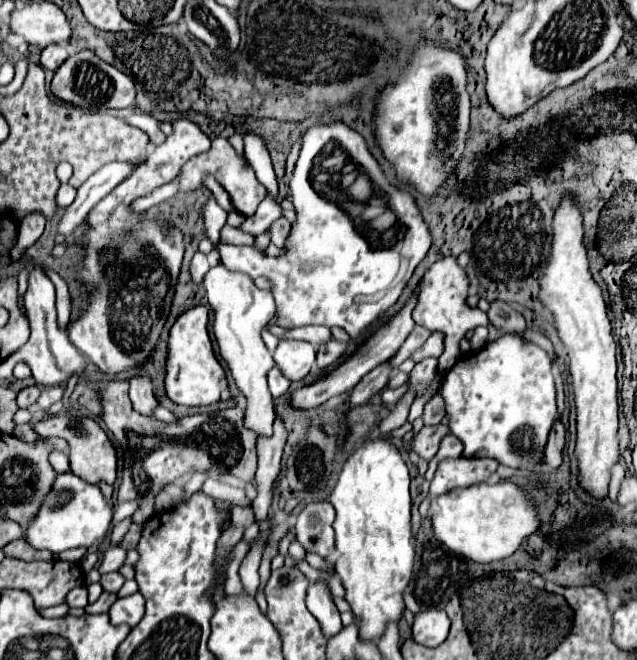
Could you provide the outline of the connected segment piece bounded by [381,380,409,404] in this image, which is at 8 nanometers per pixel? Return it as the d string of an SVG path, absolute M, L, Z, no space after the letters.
M409 380L403 384L403 386L399 386L399 388L395 388L395 390L385 390L383 394L381 394L381 400L383 400L383 404L395 404L403 394L405 394L405 390L409 388Z

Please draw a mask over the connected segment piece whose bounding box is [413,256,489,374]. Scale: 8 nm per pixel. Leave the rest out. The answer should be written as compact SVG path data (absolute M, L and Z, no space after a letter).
M453 256L437 260L419 282L419 302L413 310L413 318L417 324L429 328L431 332L437 332L437 330L445 332L445 350L439 358L439 372L441 374L445 374L445 370L449 370L461 358L459 340L475 326L489 324L487 312L483 312L479 308L469 308L467 290L469 290L469 278Z

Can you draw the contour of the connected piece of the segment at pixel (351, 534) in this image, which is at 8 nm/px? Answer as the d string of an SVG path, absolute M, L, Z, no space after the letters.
M363 438L361 446L347 458L337 484L331 494L331 504L337 512L335 528L335 550L337 562L335 572L341 576L347 602L351 604L355 616L359 618L361 638L377 640L389 620L399 622L403 616L403 590L413 574L415 544L411 540L411 494L409 494L409 470L399 454L399 450L387 438Z

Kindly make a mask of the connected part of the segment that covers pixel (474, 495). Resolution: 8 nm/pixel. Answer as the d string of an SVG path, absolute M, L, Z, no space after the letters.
M483 482L441 494L433 500L429 516L433 538L473 562L495 562L511 556L519 544L539 528L539 516L533 502L527 500L513 482Z

